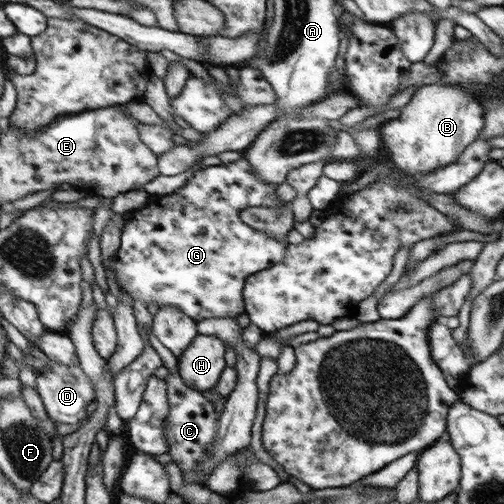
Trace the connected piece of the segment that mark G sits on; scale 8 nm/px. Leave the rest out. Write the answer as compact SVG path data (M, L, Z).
M244 158L220 166L196 171L184 186L173 194L152 198L142 211L135 210L126 217L121 232L121 247L108 263L106 273L115 274L114 283L126 289L134 299L157 302L159 308L174 305L197 323L207 318L238 317L245 312L245 282L253 274L280 262L287 251L286 240L278 240L265 232L254 230L239 217L246 207L281 207L288 205L276 197L276 184L262 182Z

